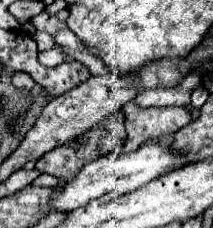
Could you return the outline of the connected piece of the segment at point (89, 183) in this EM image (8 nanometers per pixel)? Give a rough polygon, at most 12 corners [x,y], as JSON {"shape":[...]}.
{"shape":[[159,142],[101,156],[53,190],[49,210],[141,188],[183,160]]}

